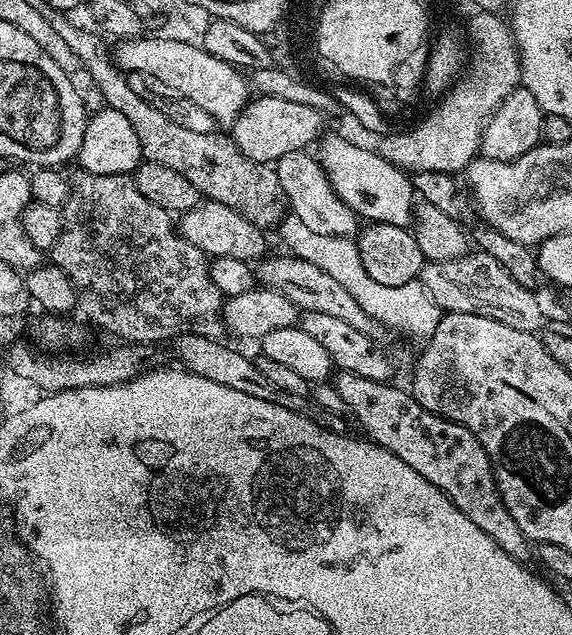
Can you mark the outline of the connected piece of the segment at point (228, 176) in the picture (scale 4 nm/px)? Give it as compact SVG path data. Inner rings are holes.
M80 28L63 29L70 50L82 58L82 66L86 66L86 70L90 70L90 78L94 78L94 86L102 90L105 105L118 110L118 114L123 114L130 126L134 126L141 157L162 166L170 166L170 170L178 170L178 174L192 183L194 190L198 190L203 199L222 202L222 206L238 210L238 214L242 214L242 218L254 226L265 230L275 229L286 215L282 182L278 182L275 167L271 163L252 161L246 154L240 153L229 135L219 136L216 132L199 132L196 128L187 128L171 120L150 101L143 100L132 89L128 81L131 79L117 68L113 53L104 45L105 37L92 32L83 32Z

